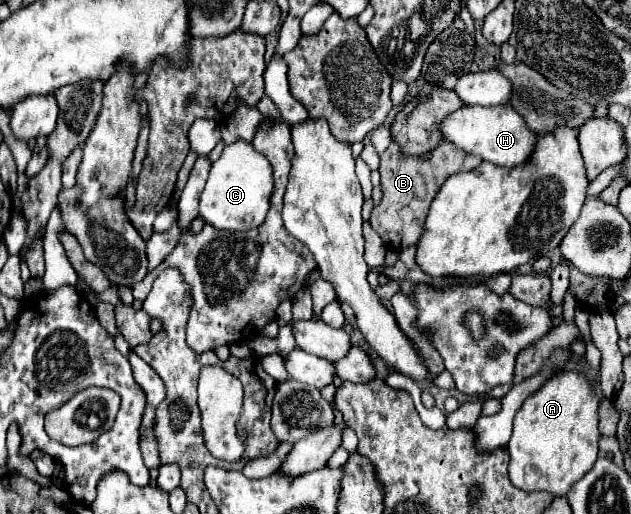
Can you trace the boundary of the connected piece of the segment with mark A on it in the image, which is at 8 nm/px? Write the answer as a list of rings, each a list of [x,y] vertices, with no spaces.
[[[565,370],[553,376],[541,390],[529,396],[513,418],[509,450],[509,478],[525,492],[545,490],[565,496],[597,460],[599,444],[599,398],[583,372]]]

